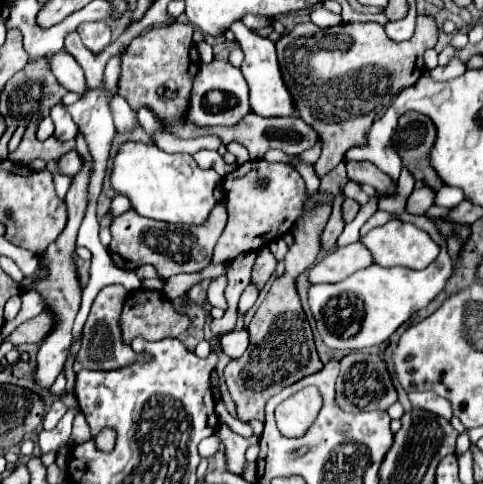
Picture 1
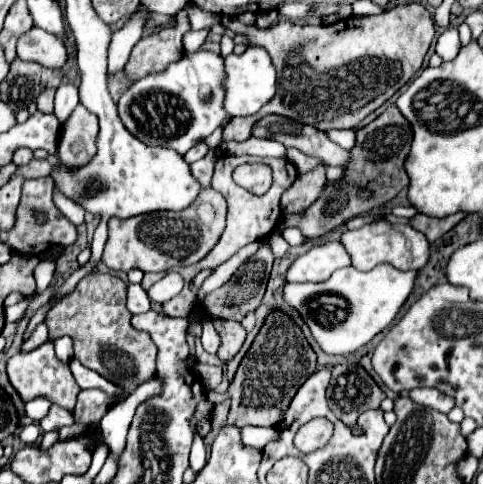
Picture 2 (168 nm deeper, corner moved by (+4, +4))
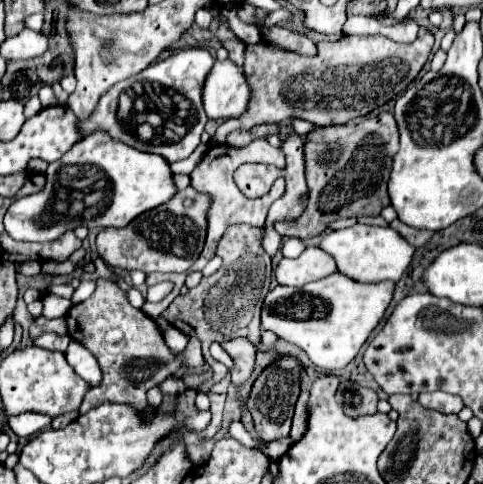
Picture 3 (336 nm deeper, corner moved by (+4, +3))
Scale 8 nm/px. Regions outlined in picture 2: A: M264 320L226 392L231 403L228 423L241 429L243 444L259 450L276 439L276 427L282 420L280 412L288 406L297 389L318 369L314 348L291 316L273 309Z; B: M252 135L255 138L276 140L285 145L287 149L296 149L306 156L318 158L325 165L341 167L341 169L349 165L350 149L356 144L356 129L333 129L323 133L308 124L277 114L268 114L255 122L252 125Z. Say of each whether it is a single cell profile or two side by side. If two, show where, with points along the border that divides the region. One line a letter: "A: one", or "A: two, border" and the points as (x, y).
A: two, border (275, 427), (249, 425), (241, 429)
B: two, border (326, 133), (333, 141), (349, 151)

